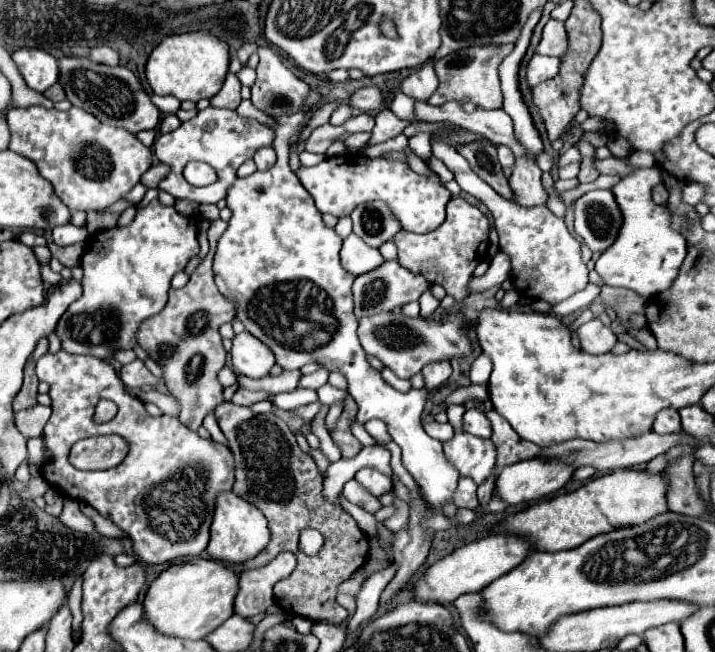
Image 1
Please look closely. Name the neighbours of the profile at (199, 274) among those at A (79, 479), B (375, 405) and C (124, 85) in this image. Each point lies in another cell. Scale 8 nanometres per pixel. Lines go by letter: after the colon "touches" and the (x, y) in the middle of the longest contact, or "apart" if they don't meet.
A: touches (188, 427)
B: touches (214, 277)
C: apart

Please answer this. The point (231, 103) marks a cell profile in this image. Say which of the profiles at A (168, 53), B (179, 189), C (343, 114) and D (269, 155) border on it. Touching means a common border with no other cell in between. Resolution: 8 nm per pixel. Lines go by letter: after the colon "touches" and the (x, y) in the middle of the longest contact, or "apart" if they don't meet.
A: touches (221, 86)
B: touches (222, 108)
C: apart
D: apart

